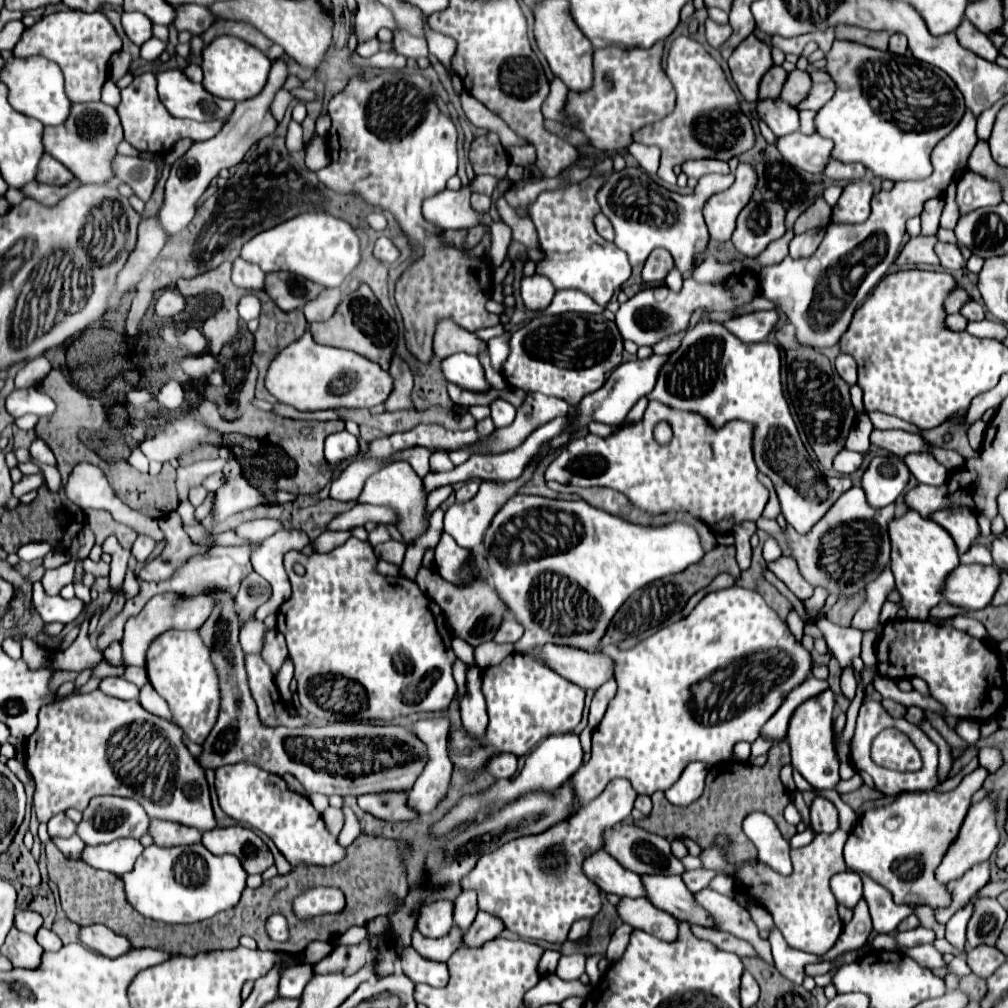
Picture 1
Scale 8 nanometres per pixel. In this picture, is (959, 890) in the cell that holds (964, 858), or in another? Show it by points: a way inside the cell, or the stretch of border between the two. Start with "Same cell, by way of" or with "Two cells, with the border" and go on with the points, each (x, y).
Two cells, with the border (946, 885), (948, 882), (962, 878), (976, 864), (988, 861)

